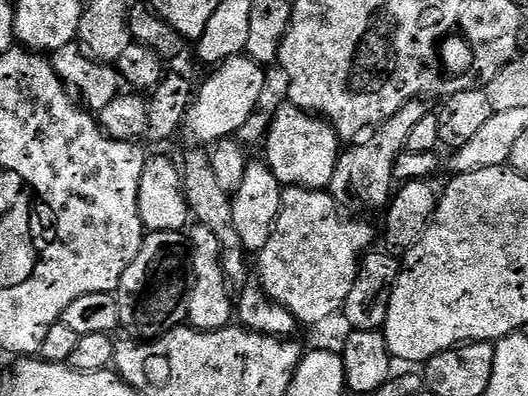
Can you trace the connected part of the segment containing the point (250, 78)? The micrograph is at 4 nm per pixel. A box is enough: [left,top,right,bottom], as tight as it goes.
[182,56,265,144]

